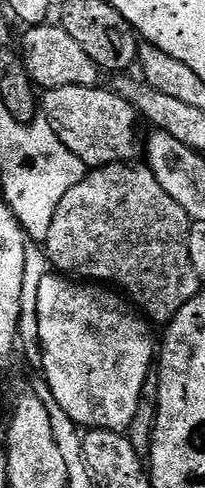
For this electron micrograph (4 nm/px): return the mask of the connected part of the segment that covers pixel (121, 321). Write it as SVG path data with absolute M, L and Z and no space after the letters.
M49 273L38 285L38 333L40 348L44 350L42 375L58 405L81 428L124 433L134 421L134 413L138 413L142 385L153 370L154 343L152 347L149 324L135 310L127 311L111 293L96 285L69 281L59 273Z

